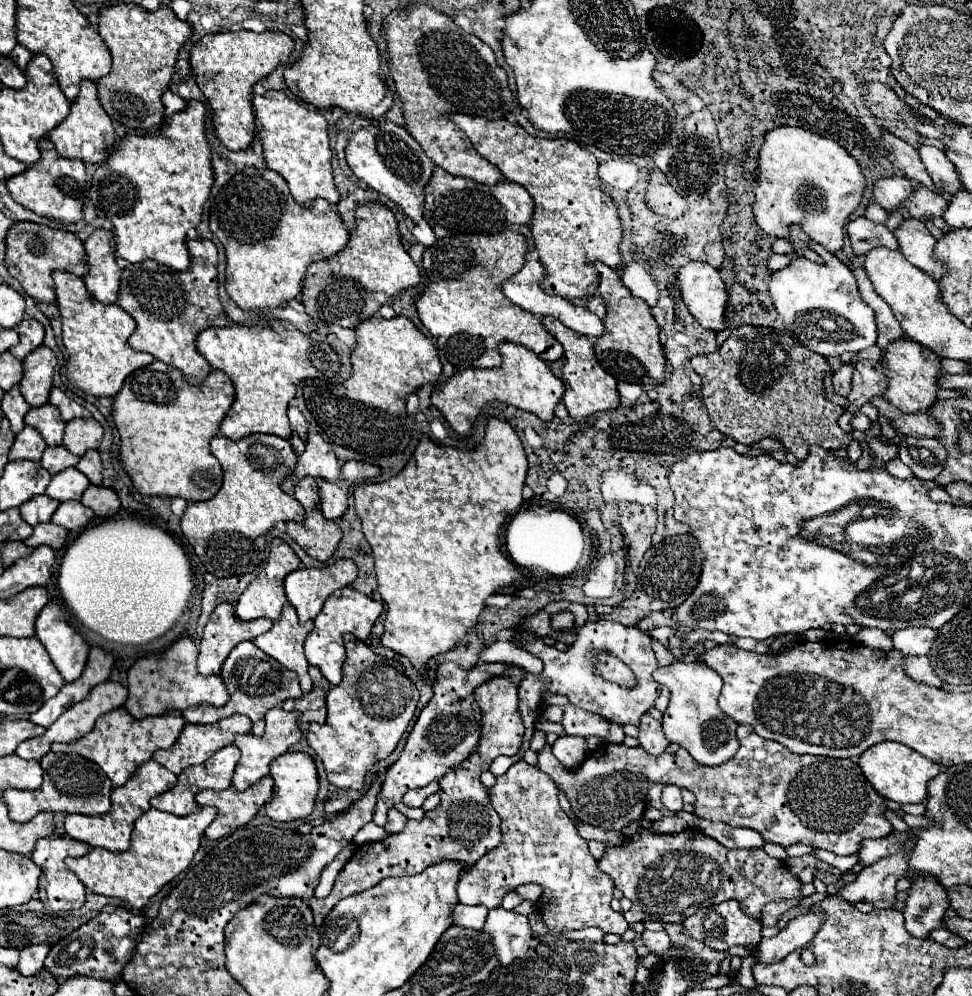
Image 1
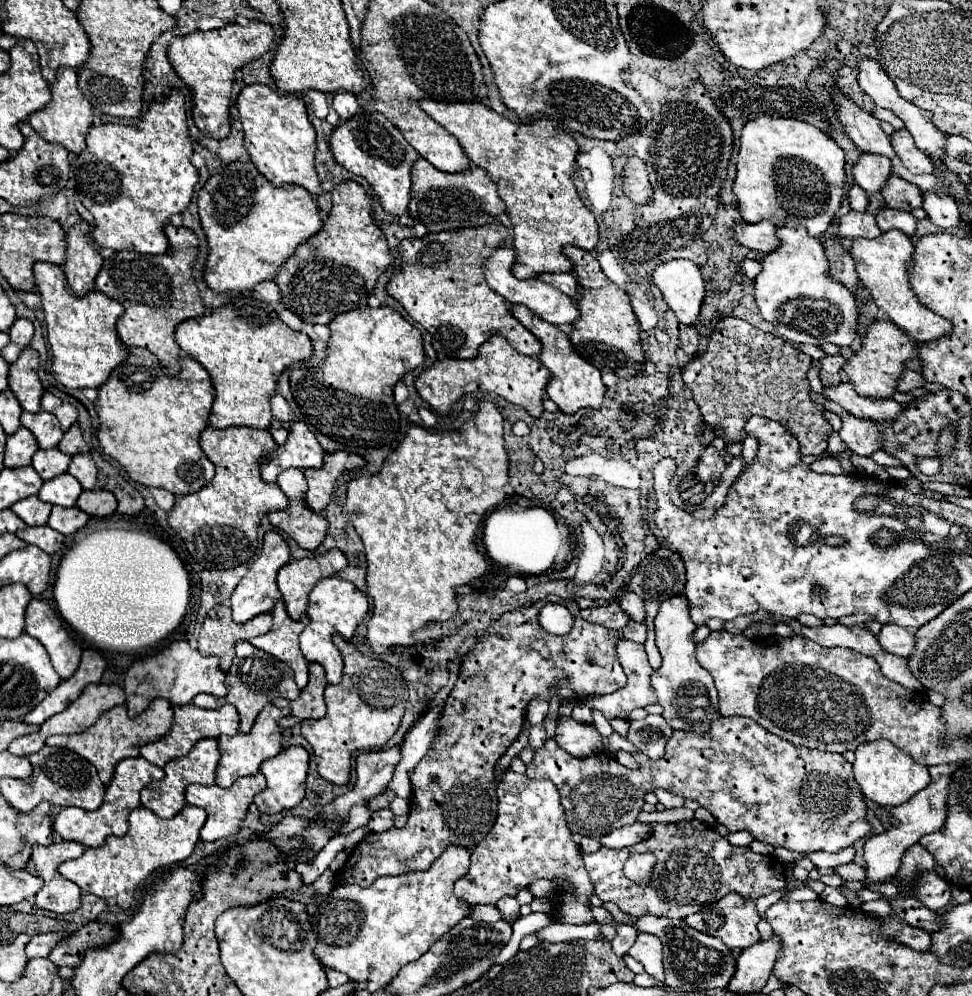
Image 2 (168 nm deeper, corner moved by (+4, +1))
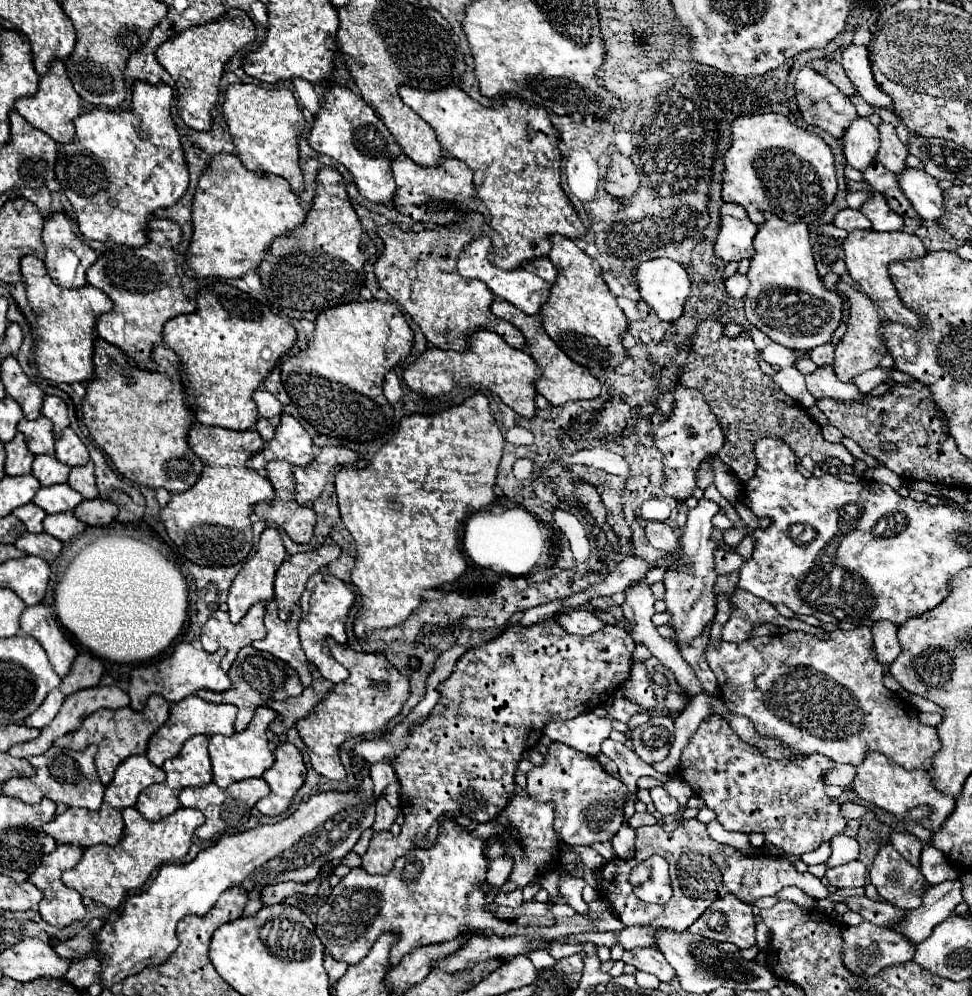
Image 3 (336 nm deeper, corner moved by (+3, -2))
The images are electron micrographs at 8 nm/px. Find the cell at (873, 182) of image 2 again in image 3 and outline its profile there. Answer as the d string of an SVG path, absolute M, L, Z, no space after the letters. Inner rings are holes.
M856 117L850 123L850 129L846 129L846 137L840 141L846 161L858 171L864 171L876 159L880 137L868 117Z

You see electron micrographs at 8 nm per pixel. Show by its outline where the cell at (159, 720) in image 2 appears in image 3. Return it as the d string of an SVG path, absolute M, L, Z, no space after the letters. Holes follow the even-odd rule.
M150 695L144 709L142 711L134 711L130 707L122 707L118 711L112 709L100 709L96 713L92 713L90 717L86 717L82 721L82 725L70 733L70 735L62 735L54 741L54 745L58 747L66 747L66 749L74 749L74 751L82 751L88 745L98 745L98 753L94 757L94 765L98 771L98 777L104 785L108 785L114 777L116 767L132 757L132 755L144 755L146 753L146 745L150 735L166 723L168 719L168 711L170 711L170 703L166 699L162 699L160 695Z

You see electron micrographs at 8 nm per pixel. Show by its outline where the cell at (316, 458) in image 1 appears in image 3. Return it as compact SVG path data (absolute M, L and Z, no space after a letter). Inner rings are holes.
M282 413L280 417L276 435L264 443L262 451L248 459L248 467L264 475L266 463L274 459L284 459L290 465L310 465L310 461L314 459L312 437L294 417L286 413Z

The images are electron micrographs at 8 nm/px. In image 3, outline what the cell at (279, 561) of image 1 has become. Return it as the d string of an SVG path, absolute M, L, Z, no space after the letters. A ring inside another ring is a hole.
M266 527L260 535L260 541L258 541L258 551L254 553L252 559L248 559L244 563L244 567L238 571L230 591L228 591L228 599L226 599L226 605L228 605L228 615L230 615L230 621L232 623L238 623L246 611L250 609L252 603L256 601L270 601L274 597L274 573L276 569L282 565L282 561L286 559L286 549L282 545L282 537L280 533L274 529L274 527Z

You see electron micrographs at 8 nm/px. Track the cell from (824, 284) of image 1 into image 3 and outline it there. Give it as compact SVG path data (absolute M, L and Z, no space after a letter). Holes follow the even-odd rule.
M766 213L764 223L758 225L754 249L756 255L748 271L750 287L744 297L748 321L774 343L792 351L810 351L816 345L832 341L842 317L842 299L828 291L816 273L806 223L786 223Z

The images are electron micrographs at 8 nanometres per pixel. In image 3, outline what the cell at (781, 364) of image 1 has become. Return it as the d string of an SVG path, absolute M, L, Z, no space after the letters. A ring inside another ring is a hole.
M702 321L692 335L692 347L686 365L678 375L678 383L682 387L698 389L704 395L726 433L726 445L718 456L742 483L750 481L756 473L758 463L754 457L754 441L758 441L758 437L784 439L798 459L808 455L814 463L820 463L828 457L838 457L844 465L854 463L848 449L824 441L820 427L806 415L806 411L802 407L794 407L794 401L772 381L772 377L762 373L758 351L748 333L742 333L736 339L726 339L722 335L722 323Z

